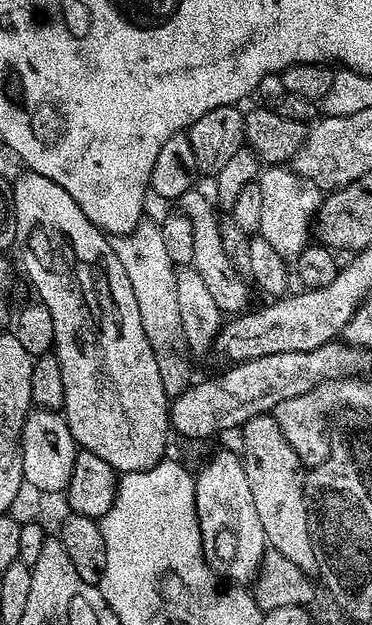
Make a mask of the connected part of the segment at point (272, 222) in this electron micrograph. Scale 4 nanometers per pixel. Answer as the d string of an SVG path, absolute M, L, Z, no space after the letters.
M268 166L261 171L258 183L262 190L262 222L259 236L266 238L278 254L295 258L310 243L316 212L320 208L322 189L306 178L299 176L288 166Z

